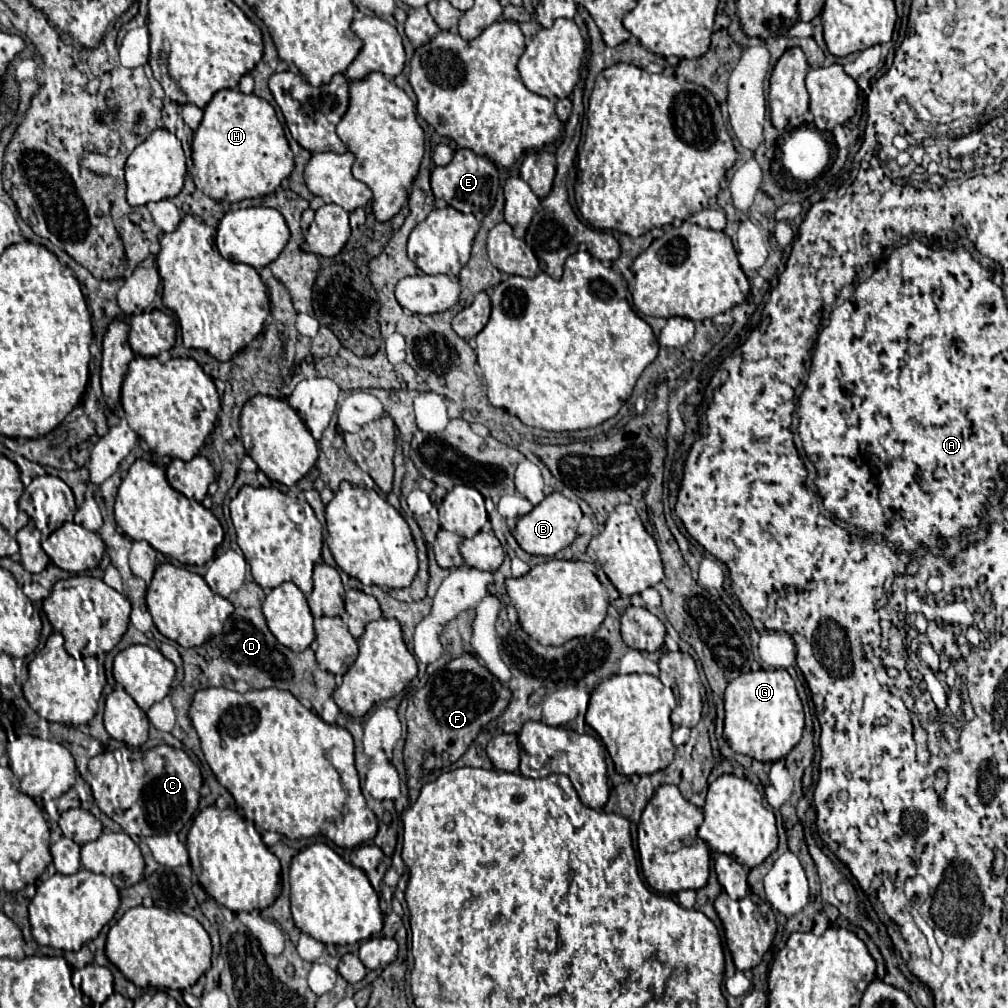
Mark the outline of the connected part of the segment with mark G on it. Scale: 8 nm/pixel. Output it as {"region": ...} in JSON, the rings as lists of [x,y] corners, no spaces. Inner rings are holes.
{"region":[[[786,669],[750,671],[728,683],[724,693],[724,737],[732,751],[772,763],[790,753],[804,729],[804,711],[794,681]]]}

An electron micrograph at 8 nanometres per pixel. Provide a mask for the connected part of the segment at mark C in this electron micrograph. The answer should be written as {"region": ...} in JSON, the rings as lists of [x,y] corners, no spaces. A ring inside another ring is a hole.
{"region":[[[158,745],[146,751],[104,751],[88,761],[88,771],[92,775],[90,785],[96,805],[128,835],[152,837],[180,833],[198,809],[202,775],[198,765],[182,749]]]}

